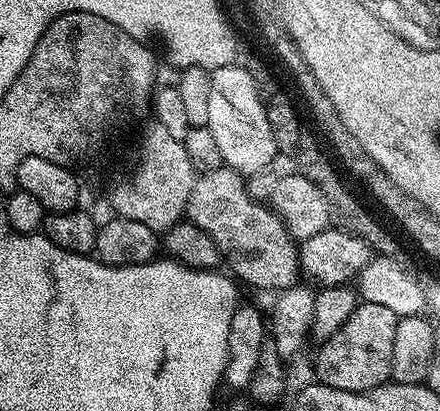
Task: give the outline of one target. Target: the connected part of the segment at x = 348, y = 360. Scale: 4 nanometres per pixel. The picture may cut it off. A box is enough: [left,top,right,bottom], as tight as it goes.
[314,302,399,391]

